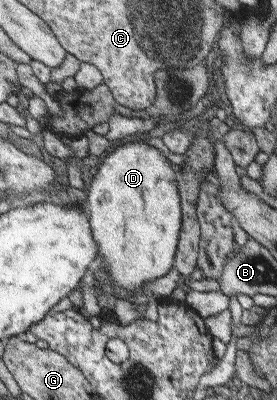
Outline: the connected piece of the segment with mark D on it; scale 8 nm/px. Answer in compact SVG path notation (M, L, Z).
M143 141L131 142L116 147L103 158L87 186L86 214L89 214L91 236L97 242L99 258L111 282L129 292L141 284L165 276L173 266L179 229L181 229L181 208L175 192L175 174L169 168L167 158L156 148Z

